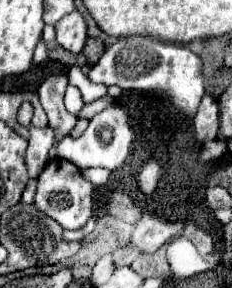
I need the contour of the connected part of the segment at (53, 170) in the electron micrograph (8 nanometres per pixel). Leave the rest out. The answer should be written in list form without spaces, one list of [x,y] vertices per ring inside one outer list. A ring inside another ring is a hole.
[[[56,157],[44,167],[44,171],[38,177],[34,205],[38,207],[38,211],[42,211],[44,215],[52,217],[64,229],[80,229],[92,217],[92,209],[94,209],[92,191],[94,191],[92,183],[82,177],[80,169],[74,163]]]

